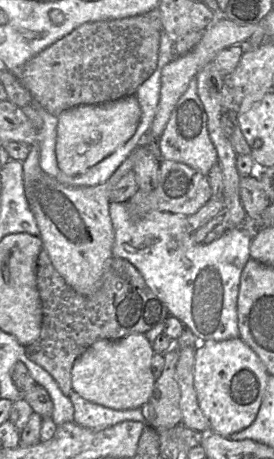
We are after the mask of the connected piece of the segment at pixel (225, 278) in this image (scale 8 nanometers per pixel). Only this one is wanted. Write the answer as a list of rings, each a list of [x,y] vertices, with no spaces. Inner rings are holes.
[[[110,202],[109,214],[111,217],[114,229],[114,243],[112,246],[112,254],[115,257],[120,257],[128,260],[140,272],[147,285],[152,291],[165,303],[169,314],[179,319],[185,327],[189,328],[192,333],[198,338],[200,343],[207,340],[223,341],[239,337],[238,317],[237,317],[237,297],[239,292],[239,284],[242,270],[251,258],[250,244],[253,238],[253,232],[257,232],[254,226],[254,221],[247,218],[246,227],[228,229],[220,238],[212,241],[209,244],[198,244],[193,239],[193,231],[191,230],[186,215],[173,214],[171,212],[151,211],[138,219],[133,219],[129,213],[126,202]]]

